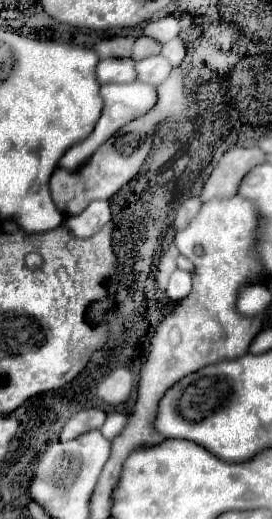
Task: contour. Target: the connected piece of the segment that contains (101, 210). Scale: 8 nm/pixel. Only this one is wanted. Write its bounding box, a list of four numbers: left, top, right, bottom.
[63,201,111,237]

